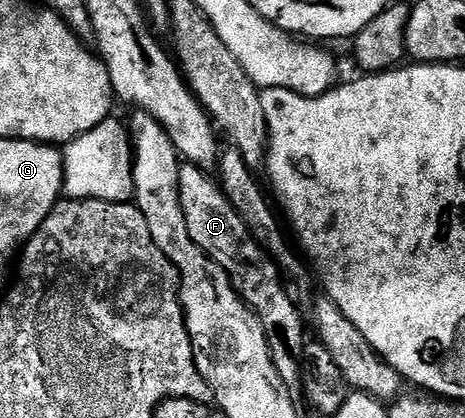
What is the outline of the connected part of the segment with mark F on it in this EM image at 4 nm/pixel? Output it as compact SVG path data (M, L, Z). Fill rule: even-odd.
M187 162L182 163L180 178L184 221L188 221L188 233L192 237L192 241L196 241L196 245L200 245L203 253L212 261L216 261L216 265L220 265L220 269L224 269L230 274L230 279L239 295L242 296L242 300L250 306L264 329L268 349L272 353L272 365L276 365L276 373L280 373L284 385L291 393L297 392L302 387L304 374L302 354L308 342L308 336L306 336L308 323L307 320L306 323L302 320L303 308L299 307L297 298L292 294L286 280L282 278L282 272L275 266L273 259L269 258L262 250L261 245L250 236L248 225L244 225L240 213L236 213L236 209L232 209L232 201L228 201L228 197L222 192L221 182L211 172L202 171L196 165Z

